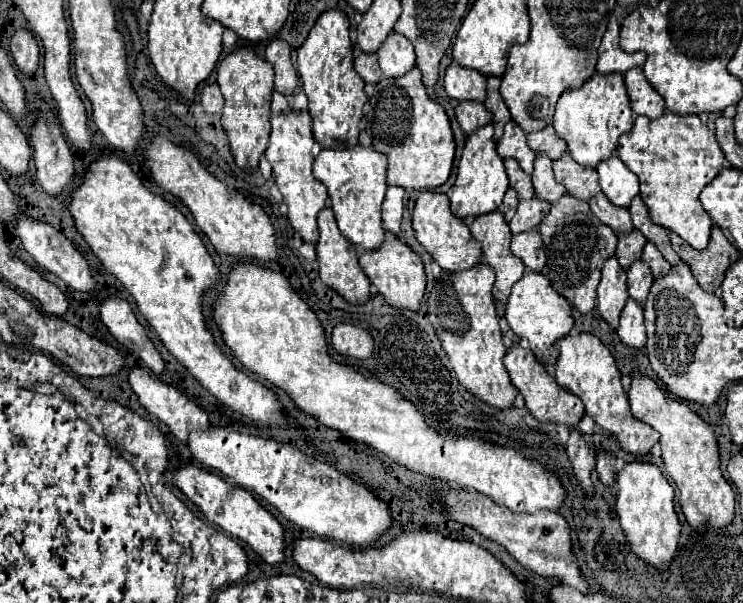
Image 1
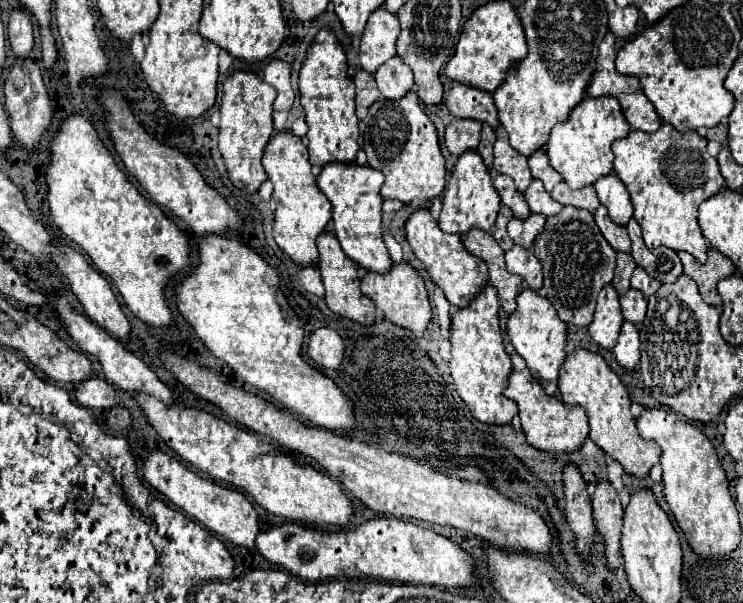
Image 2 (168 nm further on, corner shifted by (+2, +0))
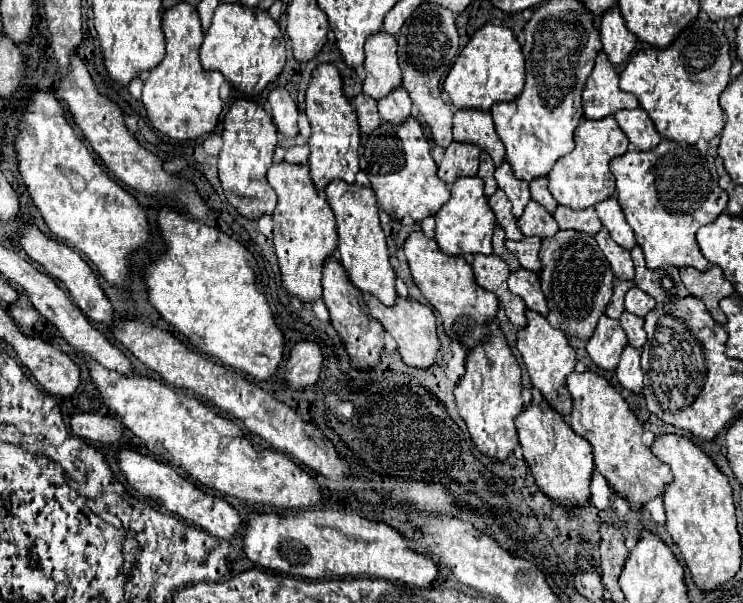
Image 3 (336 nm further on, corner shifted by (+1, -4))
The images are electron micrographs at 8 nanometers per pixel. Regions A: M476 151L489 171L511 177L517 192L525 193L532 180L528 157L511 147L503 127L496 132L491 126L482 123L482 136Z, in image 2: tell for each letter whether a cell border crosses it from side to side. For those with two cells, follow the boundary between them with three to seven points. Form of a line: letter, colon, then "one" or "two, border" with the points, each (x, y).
A: two, border (497, 132), (493, 145), (491, 166), (493, 170)

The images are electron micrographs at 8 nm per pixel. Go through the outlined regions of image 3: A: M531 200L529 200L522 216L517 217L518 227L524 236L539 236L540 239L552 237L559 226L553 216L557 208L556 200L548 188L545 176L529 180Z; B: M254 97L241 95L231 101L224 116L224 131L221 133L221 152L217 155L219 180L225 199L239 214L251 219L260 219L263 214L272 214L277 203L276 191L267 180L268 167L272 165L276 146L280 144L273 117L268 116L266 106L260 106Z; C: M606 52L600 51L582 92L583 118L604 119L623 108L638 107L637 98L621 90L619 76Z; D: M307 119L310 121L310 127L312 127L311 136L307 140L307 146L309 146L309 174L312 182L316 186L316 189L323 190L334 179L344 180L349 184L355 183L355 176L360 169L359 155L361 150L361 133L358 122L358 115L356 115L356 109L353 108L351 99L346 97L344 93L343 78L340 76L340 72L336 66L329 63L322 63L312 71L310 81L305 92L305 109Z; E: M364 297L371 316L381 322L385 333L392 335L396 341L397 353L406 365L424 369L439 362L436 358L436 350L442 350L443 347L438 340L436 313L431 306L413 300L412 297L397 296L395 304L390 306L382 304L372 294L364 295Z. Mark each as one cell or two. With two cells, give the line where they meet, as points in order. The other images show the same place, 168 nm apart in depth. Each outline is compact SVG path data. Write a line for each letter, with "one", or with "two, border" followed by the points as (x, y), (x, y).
A: two, border (531, 199), (533, 198), (541, 203), (552, 214)
B: one
C: one
D: one
E: one

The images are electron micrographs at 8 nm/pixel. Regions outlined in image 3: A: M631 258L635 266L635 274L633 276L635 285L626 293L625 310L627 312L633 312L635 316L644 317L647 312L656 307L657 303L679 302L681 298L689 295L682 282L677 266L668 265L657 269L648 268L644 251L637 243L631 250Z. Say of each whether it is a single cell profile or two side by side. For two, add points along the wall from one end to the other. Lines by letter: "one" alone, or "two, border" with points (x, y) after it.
A: two, border (634, 285), (647, 292), (657, 302)

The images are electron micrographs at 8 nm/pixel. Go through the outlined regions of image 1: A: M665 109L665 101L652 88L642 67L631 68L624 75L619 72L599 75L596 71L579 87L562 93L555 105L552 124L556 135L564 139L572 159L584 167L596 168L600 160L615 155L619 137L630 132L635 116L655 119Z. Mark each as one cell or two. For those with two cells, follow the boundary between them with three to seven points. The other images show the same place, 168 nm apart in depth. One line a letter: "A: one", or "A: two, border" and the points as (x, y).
A: two, border (624, 75), (623, 83), (626, 87), (627, 97), (630, 100), (631, 111), (635, 115)

